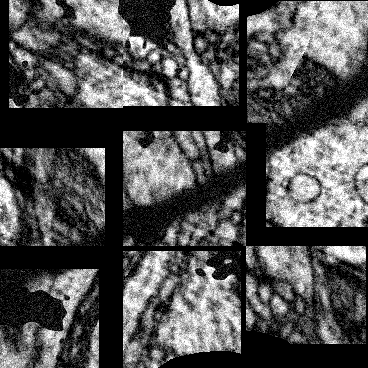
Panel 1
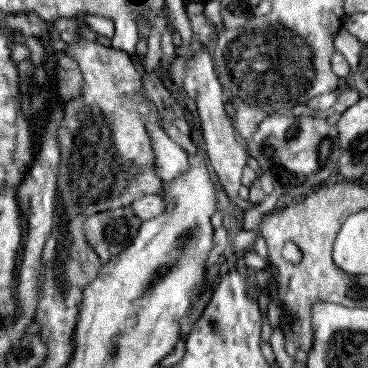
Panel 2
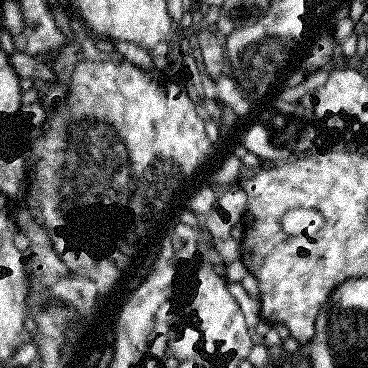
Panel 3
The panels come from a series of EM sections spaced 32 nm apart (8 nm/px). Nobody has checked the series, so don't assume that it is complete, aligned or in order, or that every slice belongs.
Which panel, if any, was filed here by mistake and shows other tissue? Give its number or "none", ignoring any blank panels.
none

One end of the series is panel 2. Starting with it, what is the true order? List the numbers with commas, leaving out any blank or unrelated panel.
2, 1, 3

